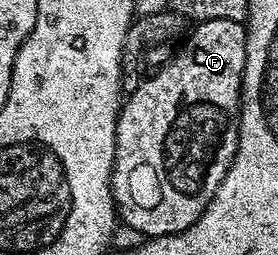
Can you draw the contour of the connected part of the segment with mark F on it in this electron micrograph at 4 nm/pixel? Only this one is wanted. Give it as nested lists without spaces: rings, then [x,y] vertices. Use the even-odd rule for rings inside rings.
[[[228,18],[203,20],[193,25],[185,40],[186,45],[155,76],[147,75],[139,87],[125,97],[118,110],[118,145],[114,148],[110,193],[114,195],[117,219],[123,225],[142,232],[146,238],[171,236],[173,232],[183,232],[195,224],[206,203],[214,197],[238,149],[246,25]]]

